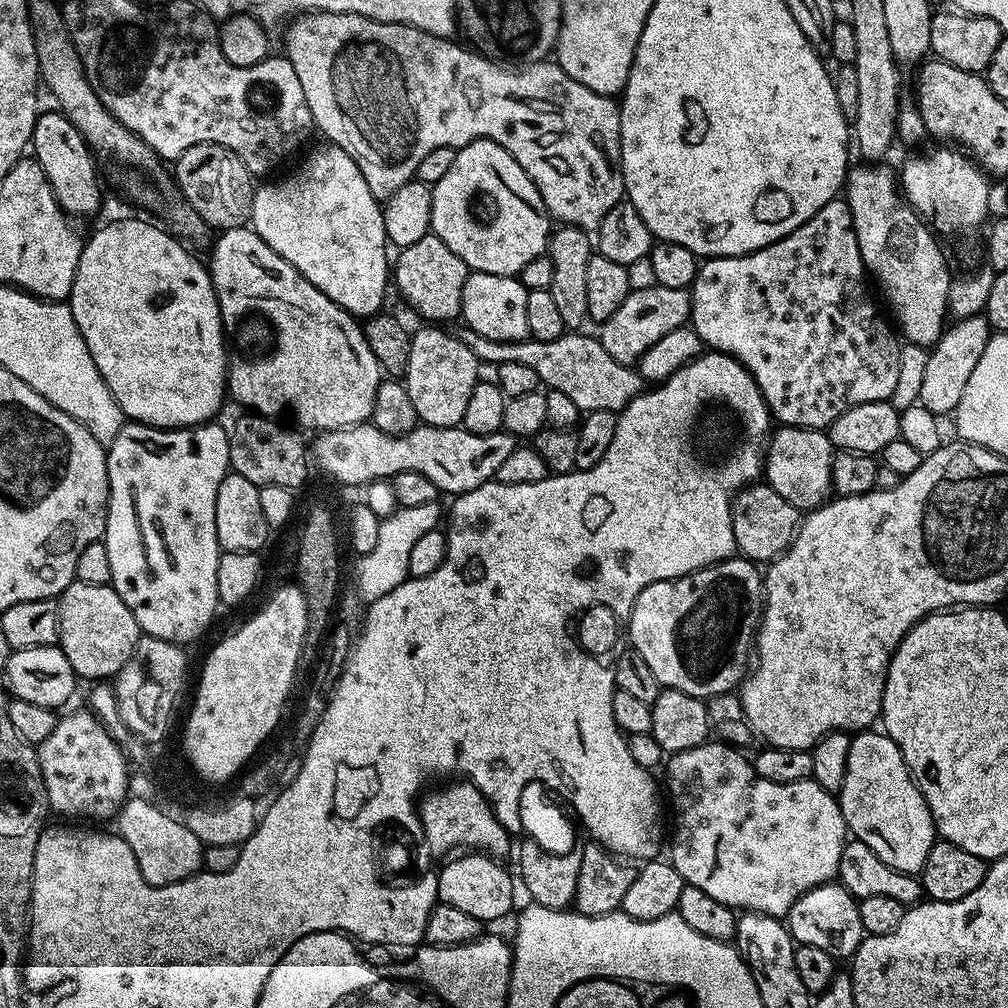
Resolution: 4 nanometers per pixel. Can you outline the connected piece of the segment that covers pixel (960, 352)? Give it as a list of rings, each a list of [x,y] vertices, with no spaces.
[[[982,314],[957,319],[952,323],[929,351],[919,394],[918,402],[937,416],[951,415],[956,410],[966,388],[966,382],[970,380],[974,367],[978,366],[978,361],[985,353],[992,335],[987,317]]]

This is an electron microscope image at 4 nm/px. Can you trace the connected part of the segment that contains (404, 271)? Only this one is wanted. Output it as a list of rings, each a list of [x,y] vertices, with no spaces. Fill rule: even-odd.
[[[428,235],[414,242],[414,246],[399,249],[394,260],[394,288],[400,291],[400,296],[420,316],[425,316],[428,322],[444,322],[440,320],[461,319],[462,290],[469,274],[469,268],[442,242],[442,238]]]

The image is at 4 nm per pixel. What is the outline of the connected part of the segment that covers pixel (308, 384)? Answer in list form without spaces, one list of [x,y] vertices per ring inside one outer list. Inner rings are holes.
[[[251,227],[225,228],[217,236],[220,237],[212,248],[212,261],[207,261],[206,267],[216,291],[227,340],[227,395],[245,404],[248,407],[245,409],[269,418],[279,417],[283,408],[289,408],[301,429],[352,428],[371,421],[382,373],[378,358],[374,358],[364,337],[361,321],[326,298],[282,254],[274,254]]]

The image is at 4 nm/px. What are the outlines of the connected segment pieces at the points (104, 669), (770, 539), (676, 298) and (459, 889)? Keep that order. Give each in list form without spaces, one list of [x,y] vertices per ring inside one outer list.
[[[73,580],[58,597],[60,609],[60,638],[58,647],[66,654],[66,662],[81,681],[104,682],[115,677],[126,666],[138,646],[140,624],[130,614],[130,606],[118,598],[111,584],[90,586],[90,582]]]
[[[752,484],[733,497],[732,529],[741,555],[756,562],[770,562],[792,544],[799,527],[800,510],[786,502],[767,484]]]
[[[657,284],[655,288],[631,290],[628,296],[610,314],[610,318],[599,325],[598,339],[606,354],[619,364],[635,365],[658,338],[670,334],[670,330],[685,327],[692,315],[692,293],[686,288],[667,288]]]
[[[479,850],[460,854],[457,860],[449,859],[441,872],[436,876],[439,903],[455,906],[458,910],[478,918],[481,922],[500,920],[512,908],[516,900],[514,876],[503,868],[499,859],[493,858]]]

